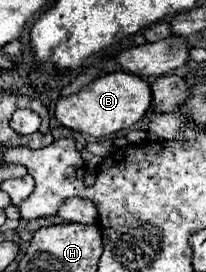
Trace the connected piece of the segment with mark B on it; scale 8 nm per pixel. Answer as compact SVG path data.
M116 70L96 78L78 94L60 98L54 114L56 114L56 120L70 130L90 134L94 138L104 138L118 130L134 126L146 114L150 104L152 104L152 92L148 82L136 74Z

